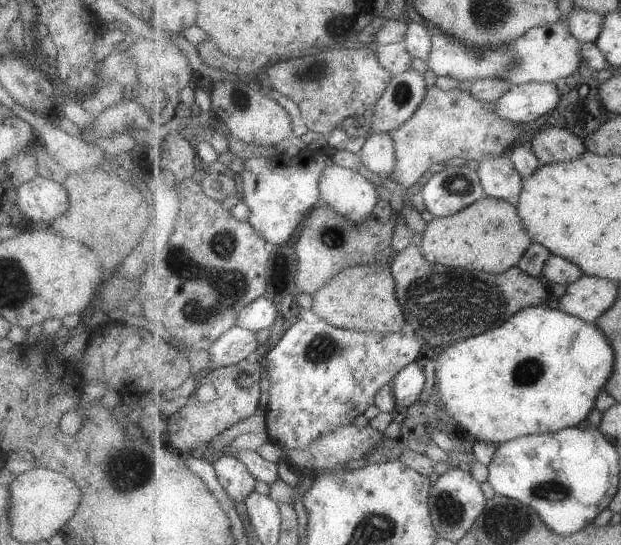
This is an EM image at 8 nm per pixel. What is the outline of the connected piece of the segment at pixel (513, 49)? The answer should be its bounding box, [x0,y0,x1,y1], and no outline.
[426,18,585,86]

